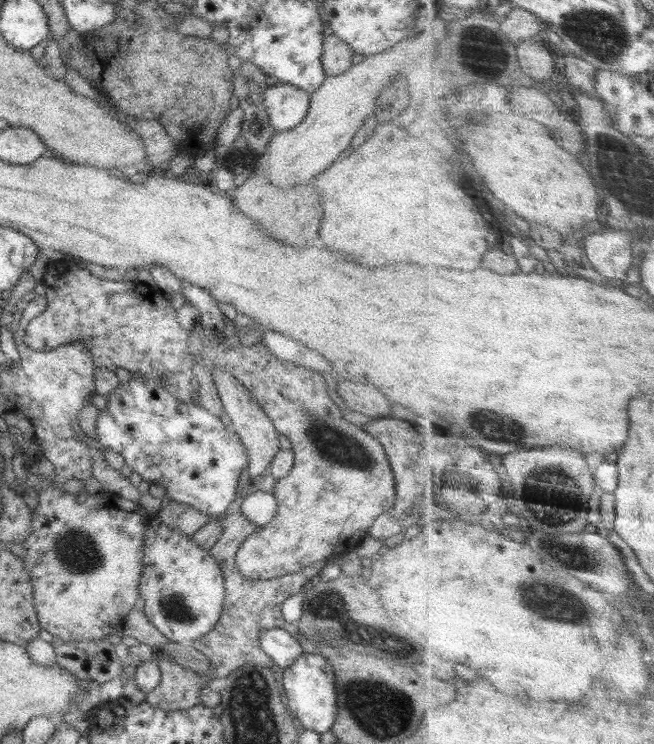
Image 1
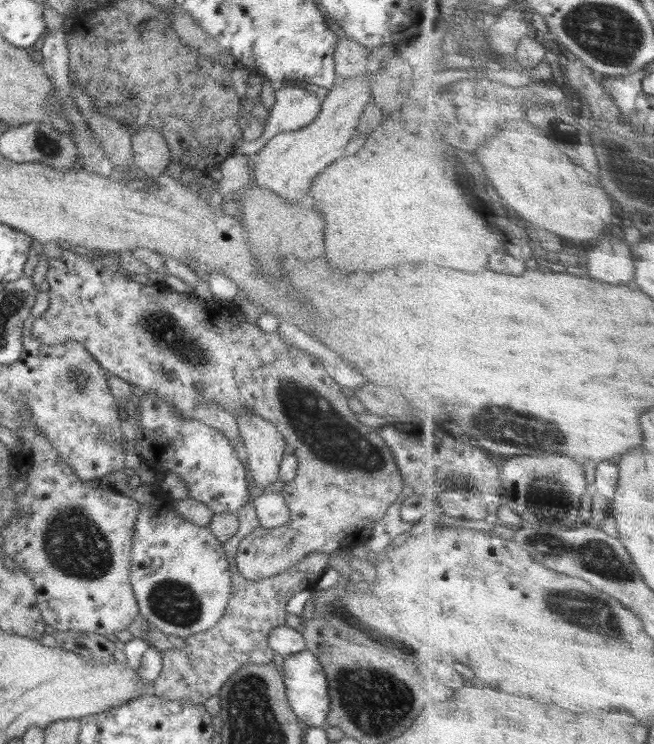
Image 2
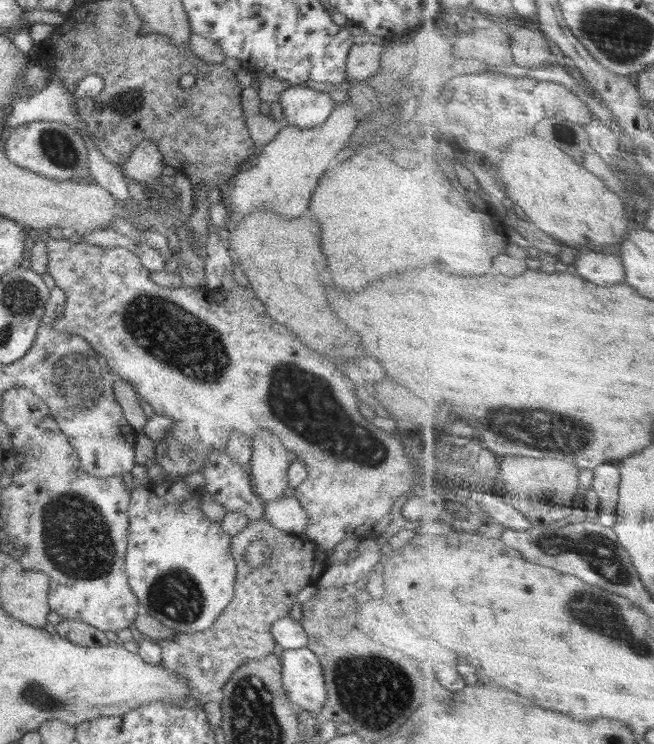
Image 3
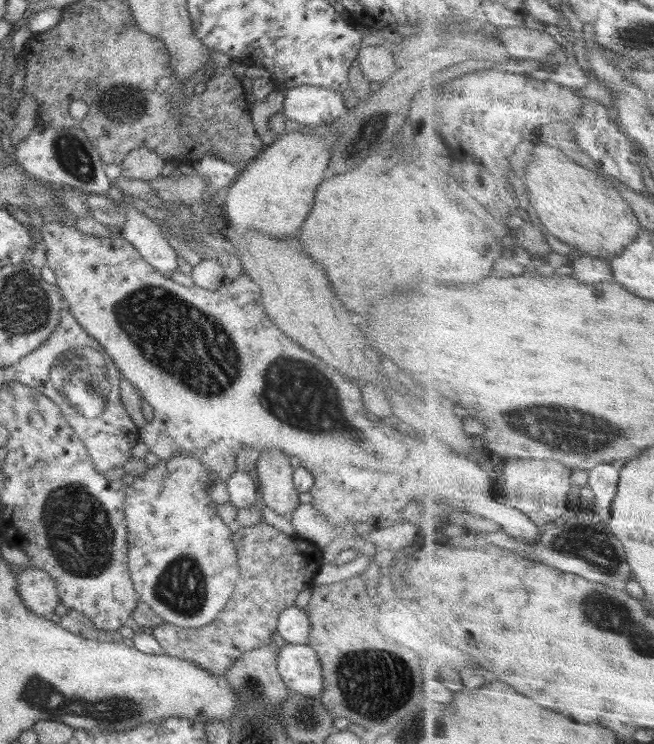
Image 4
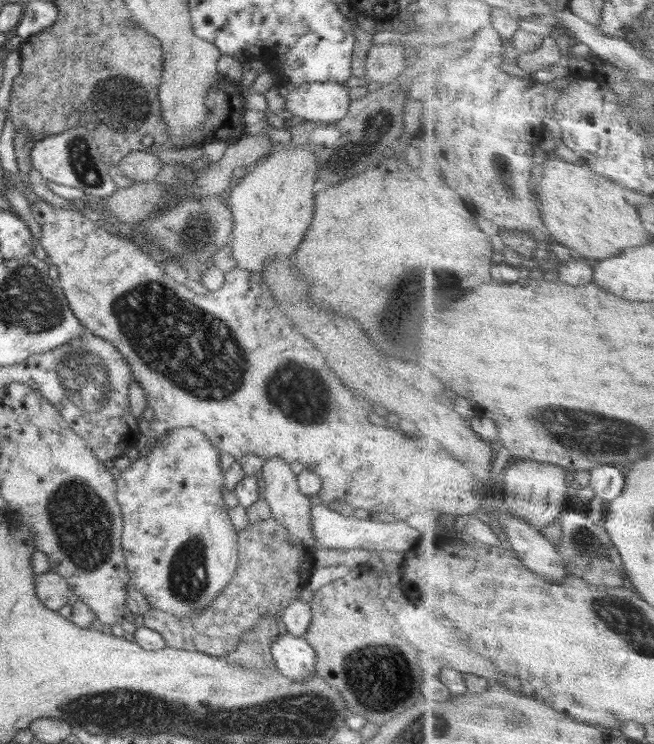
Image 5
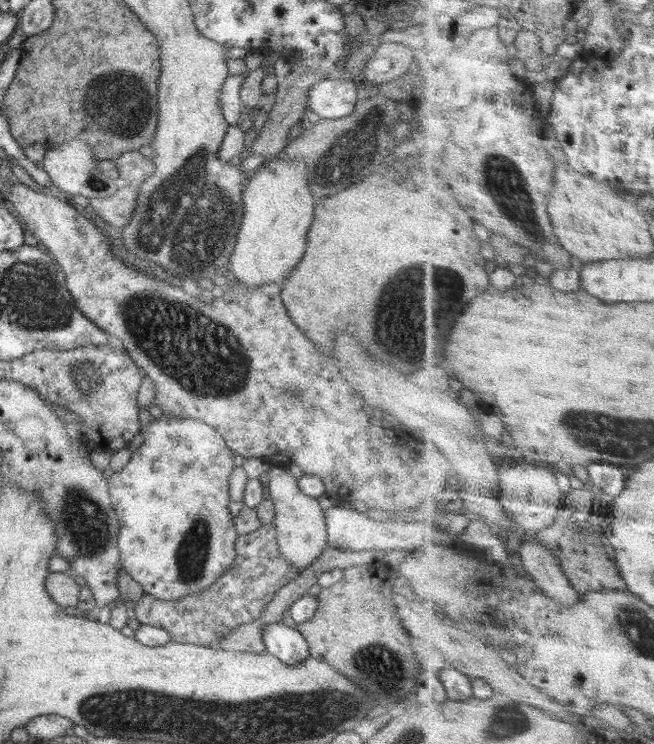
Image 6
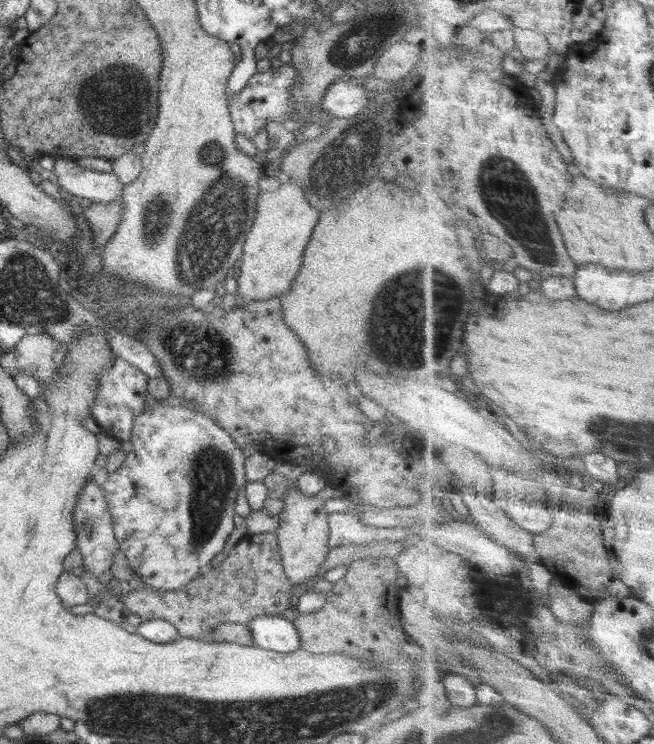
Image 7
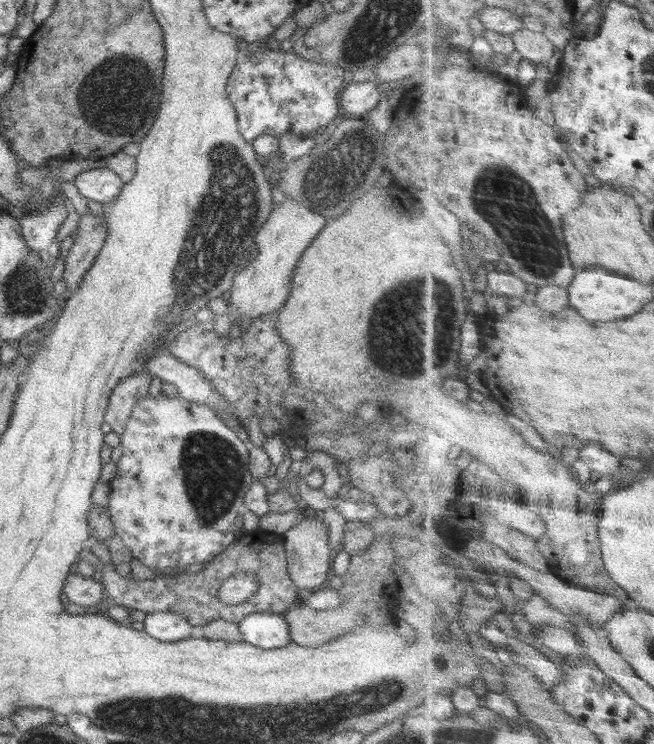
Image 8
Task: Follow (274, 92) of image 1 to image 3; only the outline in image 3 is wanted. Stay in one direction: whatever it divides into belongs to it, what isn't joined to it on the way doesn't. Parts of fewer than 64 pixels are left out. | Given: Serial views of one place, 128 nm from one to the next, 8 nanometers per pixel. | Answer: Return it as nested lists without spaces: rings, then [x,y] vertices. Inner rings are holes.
[[[301,85],[284,90],[279,103],[282,105],[282,122],[285,126],[312,130],[324,124],[337,105],[329,94]]]

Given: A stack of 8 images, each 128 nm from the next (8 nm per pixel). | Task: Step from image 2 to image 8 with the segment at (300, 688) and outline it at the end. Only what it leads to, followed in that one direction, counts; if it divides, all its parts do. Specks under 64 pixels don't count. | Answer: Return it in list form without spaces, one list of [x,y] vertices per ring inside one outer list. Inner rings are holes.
[[[248,614],[239,622],[243,640],[261,649],[274,649],[291,643],[289,626],[283,615]]]

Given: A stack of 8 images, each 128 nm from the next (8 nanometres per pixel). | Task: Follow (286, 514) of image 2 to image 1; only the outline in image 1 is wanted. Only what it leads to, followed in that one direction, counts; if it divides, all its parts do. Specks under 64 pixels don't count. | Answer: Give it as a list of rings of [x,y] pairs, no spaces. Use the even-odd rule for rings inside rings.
[[[256,491],[246,493],[242,502],[235,506],[242,516],[249,518],[258,528],[272,522],[277,513],[276,497],[272,493]]]

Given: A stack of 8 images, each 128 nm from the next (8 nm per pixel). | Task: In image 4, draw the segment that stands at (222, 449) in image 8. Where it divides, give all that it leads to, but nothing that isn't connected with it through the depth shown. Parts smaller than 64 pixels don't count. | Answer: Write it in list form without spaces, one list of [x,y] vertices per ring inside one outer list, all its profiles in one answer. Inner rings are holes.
[[[191,452],[160,460],[134,478],[125,490],[127,558],[133,588],[139,601],[145,602],[163,621],[180,628],[200,628],[210,624],[232,596],[239,575],[238,554],[233,533],[217,515],[218,504],[208,495],[212,484],[209,468]]]

